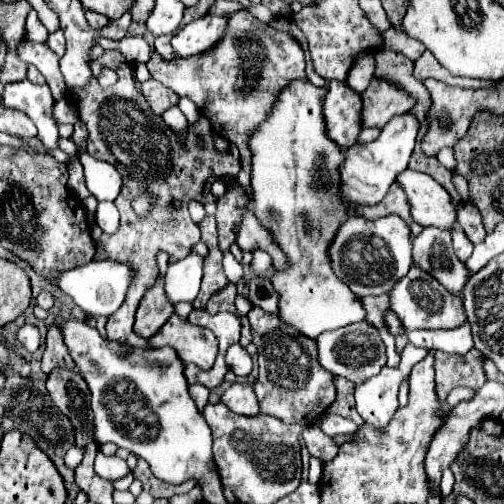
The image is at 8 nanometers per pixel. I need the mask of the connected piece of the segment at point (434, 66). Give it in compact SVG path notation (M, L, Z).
M425 50L423 56L415 62L413 74L415 74L417 80L435 78L435 80L441 80L441 82L445 82L445 84L449 84L449 86L461 86L461 88L483 88L483 86L491 86L489 82L453 76L449 70L445 70L445 68L435 60L435 56L433 56L429 50Z

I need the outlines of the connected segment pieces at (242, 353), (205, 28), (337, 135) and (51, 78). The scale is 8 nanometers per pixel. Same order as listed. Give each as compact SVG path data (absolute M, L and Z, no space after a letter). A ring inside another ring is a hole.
M233 344L229 350L227 350L227 366L229 370L237 376L237 378L245 378L251 374L251 356L247 354L247 350L241 346L241 344Z
M203 16L197 22L189 22L185 28L181 28L173 40L171 46L179 58L191 58L205 54L219 44L227 32L227 18L221 16Z
M329 82L323 102L323 118L327 136L341 148L357 144L361 132L361 96L345 82Z
M25 40L19 44L19 58L25 64L33 64L45 76L55 102L59 102L67 94L65 82L61 82L59 56L55 52L51 52L47 44L37 44L37 42Z

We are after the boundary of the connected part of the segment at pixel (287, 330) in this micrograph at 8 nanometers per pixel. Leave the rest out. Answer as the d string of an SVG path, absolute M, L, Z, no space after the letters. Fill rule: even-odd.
M257 306L247 314L253 332L253 344L259 352L259 376L255 380L255 394L259 400L261 414L283 416L287 424L297 422L299 418L315 420L319 418L329 404L335 402L335 384L333 374L321 370L317 362L315 340L293 330L293 326L281 322L277 314L269 314Z

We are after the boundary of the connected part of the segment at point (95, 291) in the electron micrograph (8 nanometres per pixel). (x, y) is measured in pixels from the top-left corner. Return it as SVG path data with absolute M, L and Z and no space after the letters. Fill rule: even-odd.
M95 260L83 266L77 266L75 270L67 272L57 272L55 282L57 286L75 300L75 304L91 316L111 316L125 300L127 288L133 282L133 268L127 264L119 264L115 260Z

